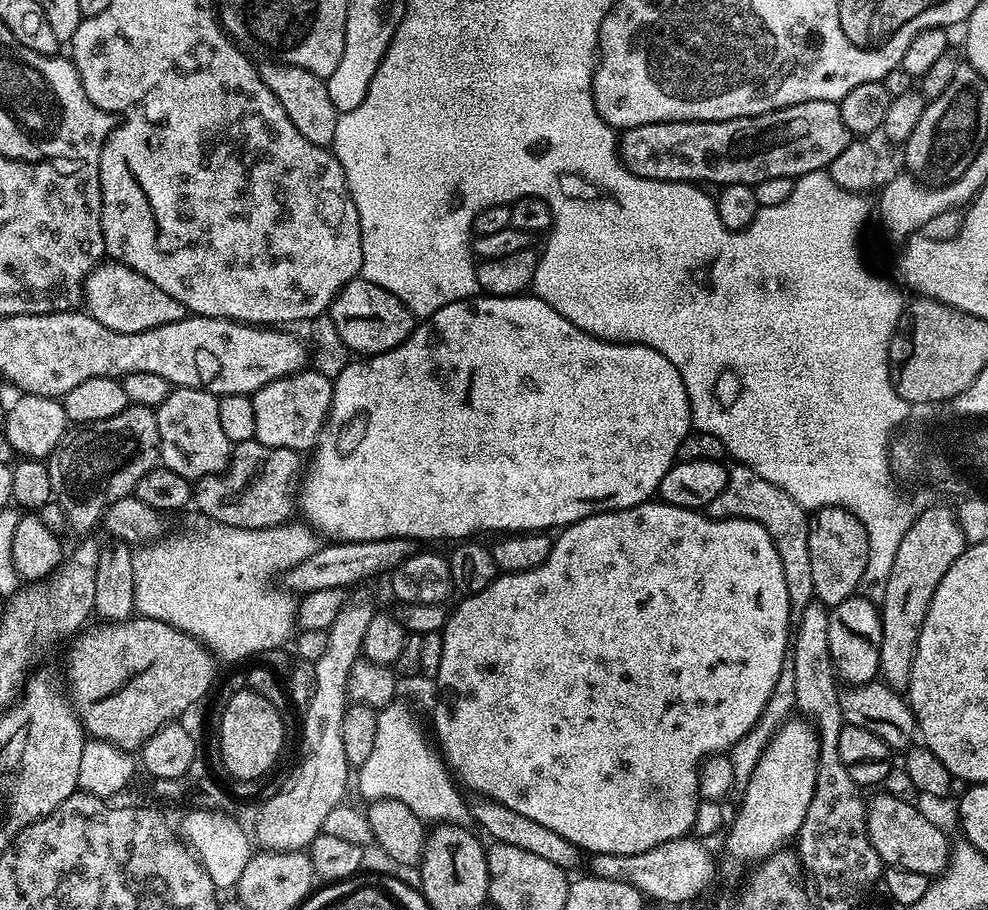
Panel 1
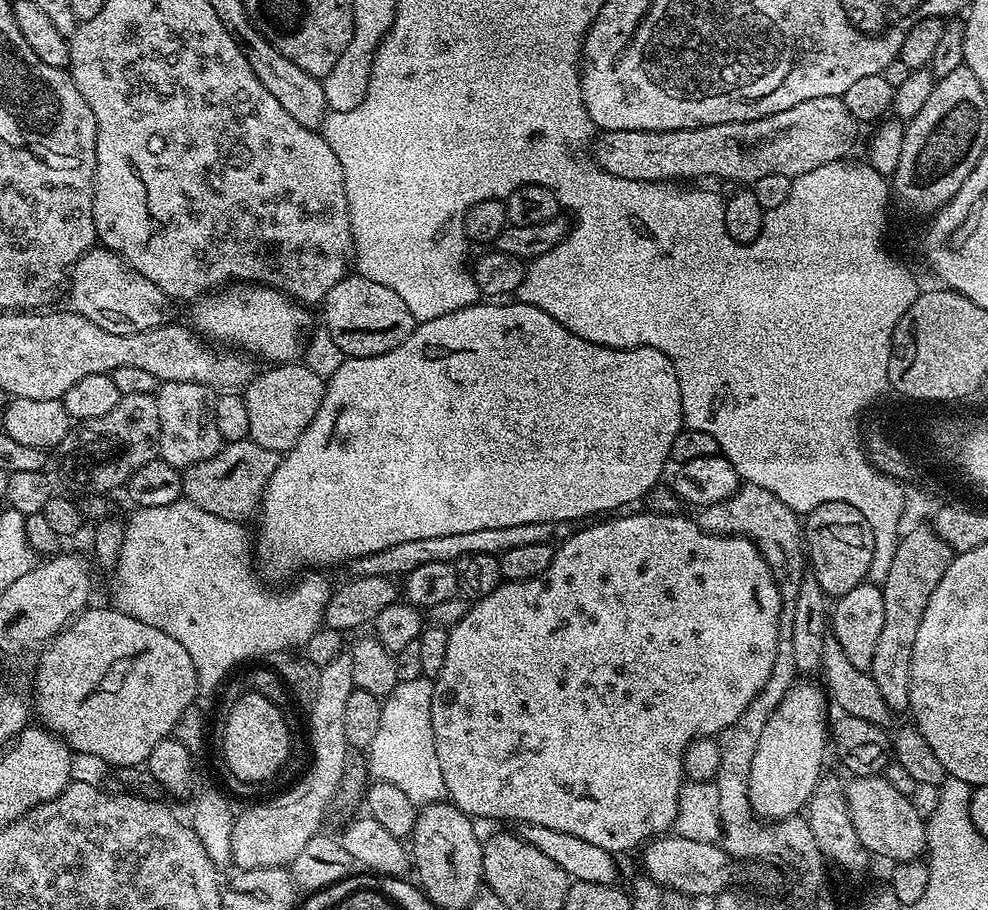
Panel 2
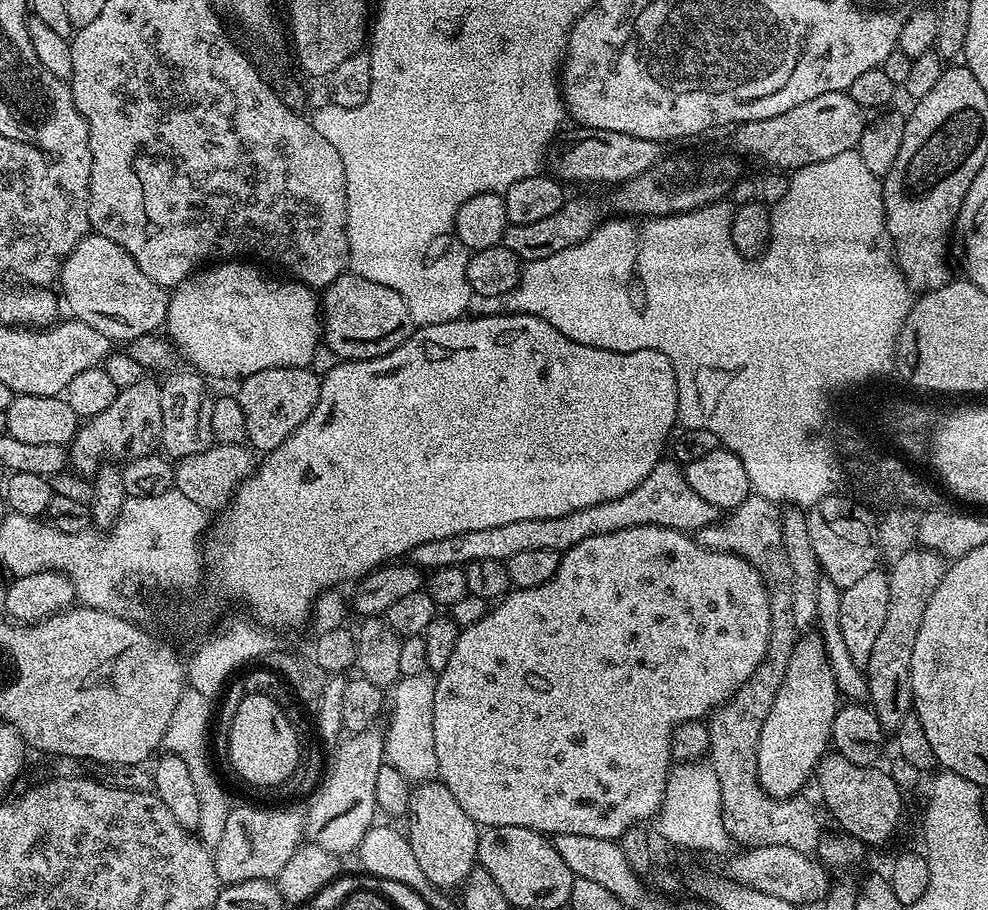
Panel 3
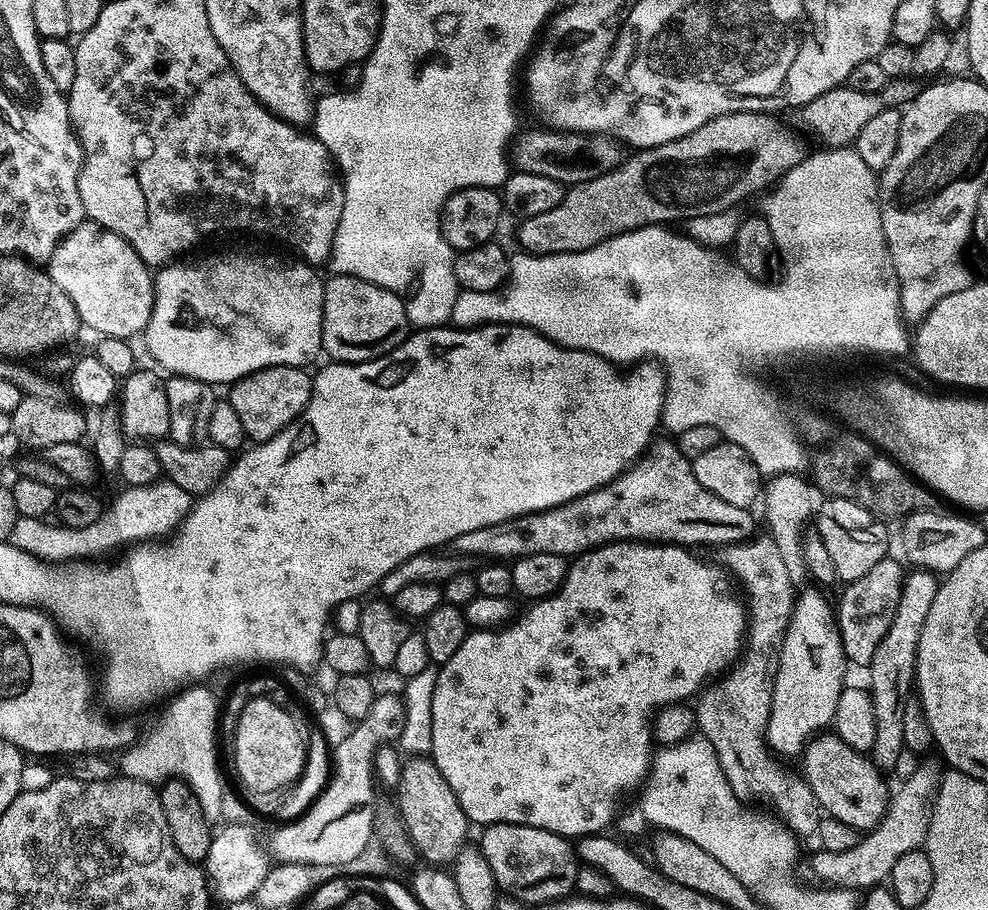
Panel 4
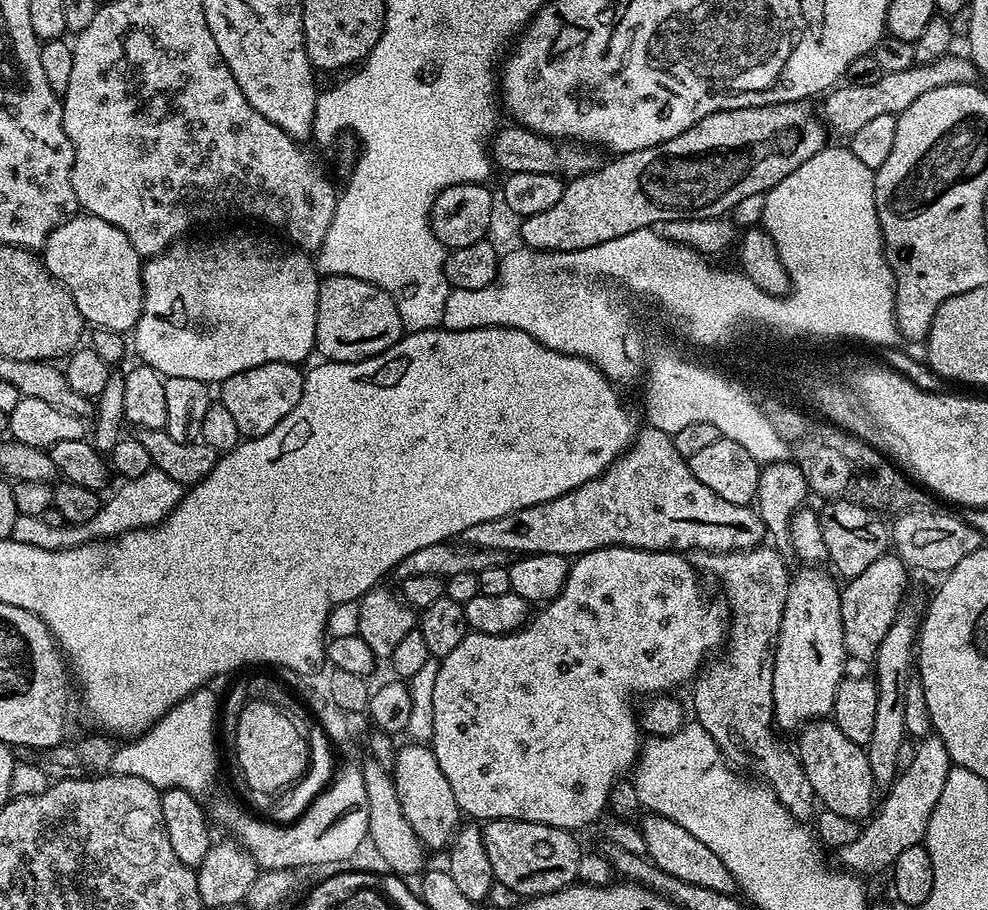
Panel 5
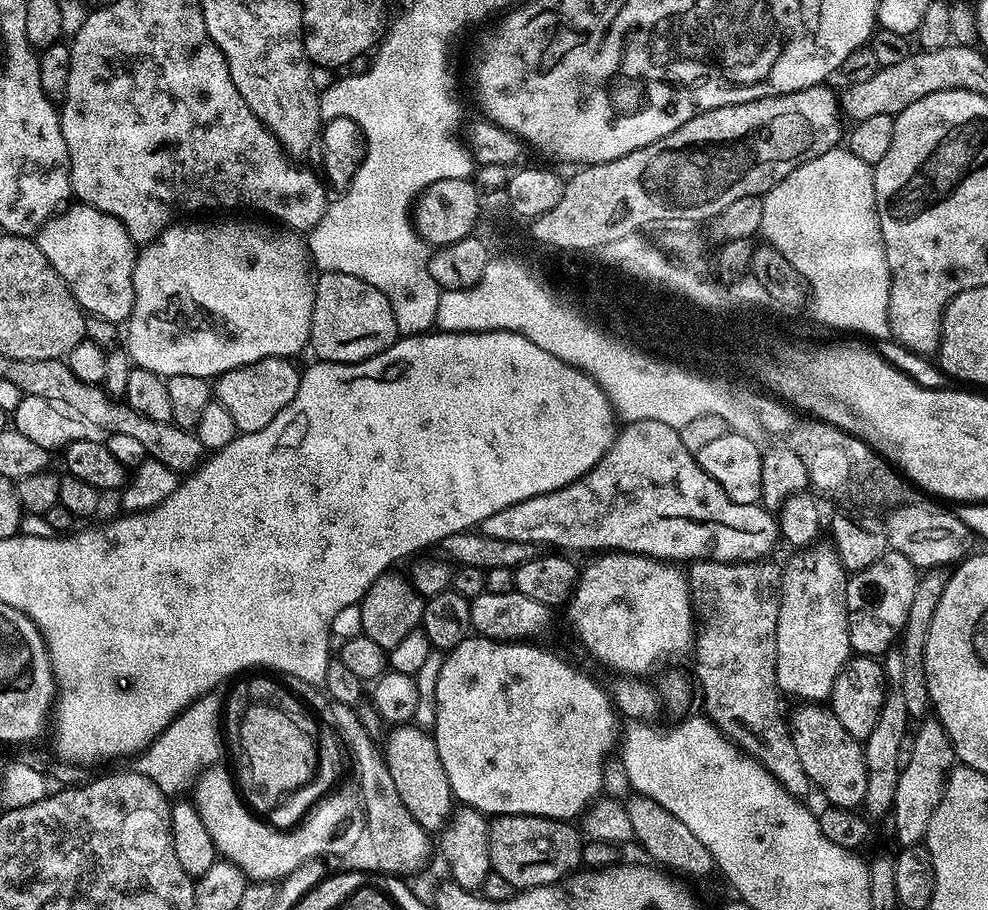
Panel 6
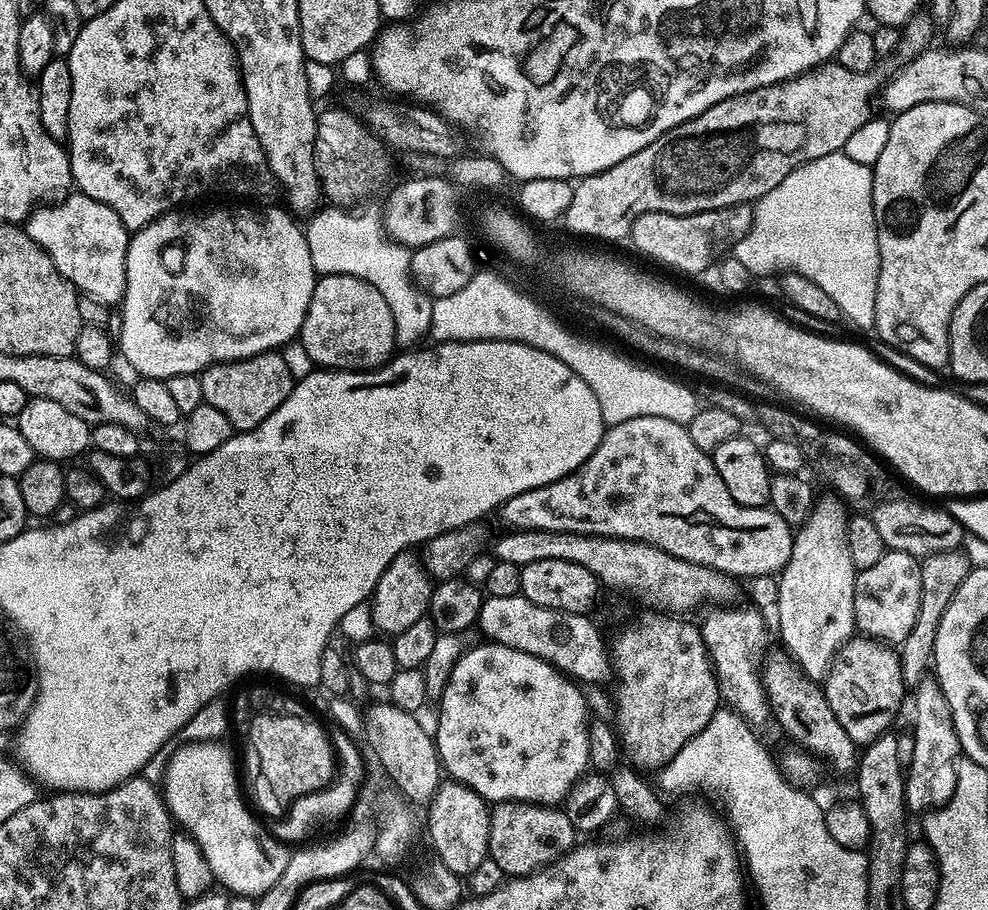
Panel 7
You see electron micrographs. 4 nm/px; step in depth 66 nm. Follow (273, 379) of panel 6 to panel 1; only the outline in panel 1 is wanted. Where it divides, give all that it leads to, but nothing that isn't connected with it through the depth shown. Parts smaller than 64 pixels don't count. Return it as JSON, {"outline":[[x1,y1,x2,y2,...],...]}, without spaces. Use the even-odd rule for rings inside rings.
{"outline":[[313,370,295,372,278,378,252,393,254,430,262,446,285,448,304,454,316,447,324,421,332,405,333,381]]}

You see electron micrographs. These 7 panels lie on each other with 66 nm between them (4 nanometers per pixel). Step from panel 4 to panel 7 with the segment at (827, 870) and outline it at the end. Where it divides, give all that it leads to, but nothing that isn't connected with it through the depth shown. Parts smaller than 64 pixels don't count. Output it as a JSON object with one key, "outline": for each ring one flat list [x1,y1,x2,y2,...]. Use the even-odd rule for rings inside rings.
{"outline":[[925,682,914,690,916,696,916,725,910,728,914,738,914,758,906,765,906,775,904,777,904,802,908,806,909,813,925,813,930,809,944,803,950,799,953,792,953,783,938,784,942,777,949,775,953,764,961,755,960,739,954,730,954,722,950,714,950,706,942,694,939,684,935,682]]}

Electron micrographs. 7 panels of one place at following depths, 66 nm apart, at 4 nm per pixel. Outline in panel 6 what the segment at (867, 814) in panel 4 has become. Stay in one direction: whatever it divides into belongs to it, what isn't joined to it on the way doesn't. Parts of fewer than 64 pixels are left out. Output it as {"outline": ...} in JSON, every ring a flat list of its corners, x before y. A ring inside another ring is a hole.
{"outline":[[804,702,790,712,790,731,794,750,798,750,798,759,802,762,802,770,806,770,809,781,820,787,820,792,825,796,827,803,834,807,859,809,864,803,866,794,866,762,864,761,864,749,861,741,855,740,845,730,842,722,833,714,831,707,820,702]]}

